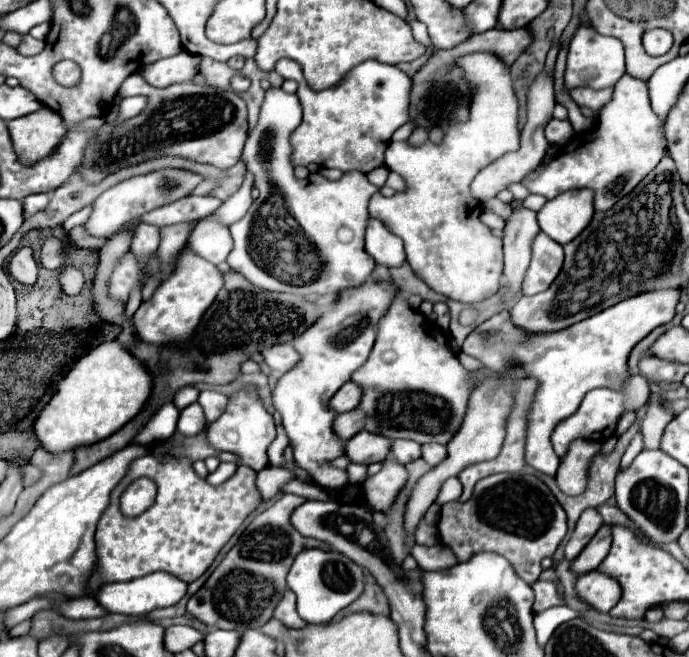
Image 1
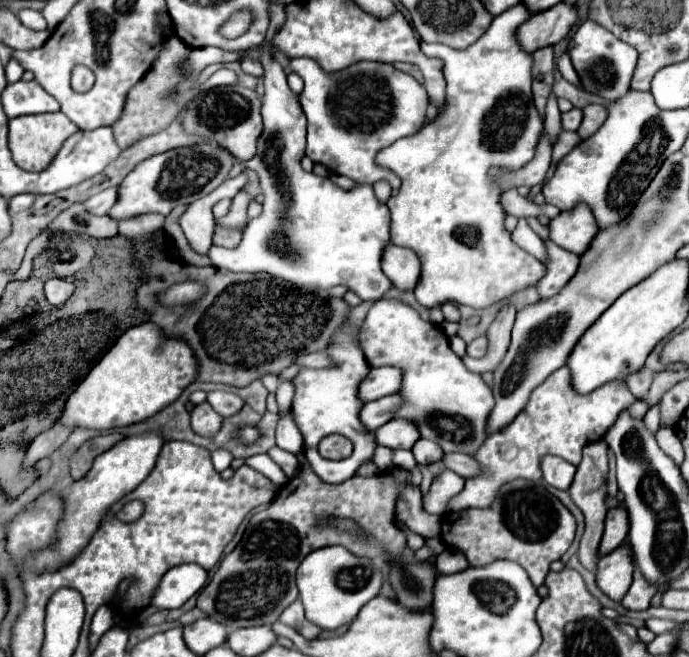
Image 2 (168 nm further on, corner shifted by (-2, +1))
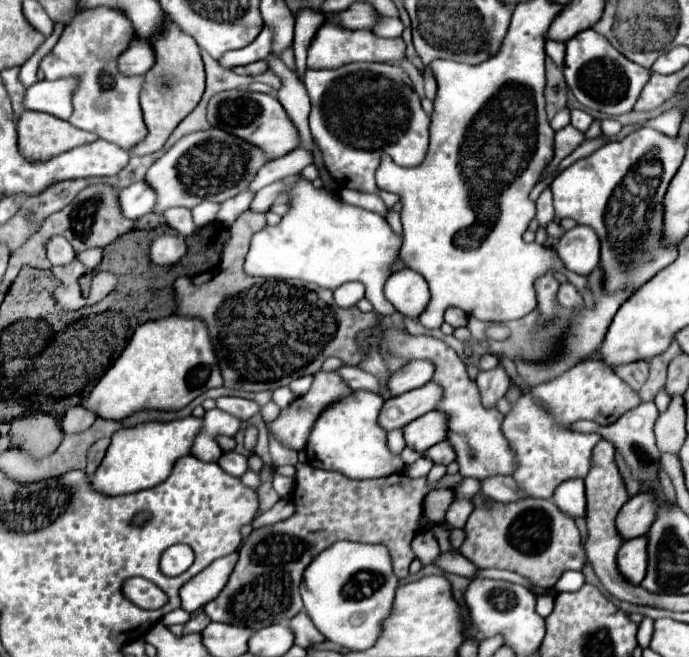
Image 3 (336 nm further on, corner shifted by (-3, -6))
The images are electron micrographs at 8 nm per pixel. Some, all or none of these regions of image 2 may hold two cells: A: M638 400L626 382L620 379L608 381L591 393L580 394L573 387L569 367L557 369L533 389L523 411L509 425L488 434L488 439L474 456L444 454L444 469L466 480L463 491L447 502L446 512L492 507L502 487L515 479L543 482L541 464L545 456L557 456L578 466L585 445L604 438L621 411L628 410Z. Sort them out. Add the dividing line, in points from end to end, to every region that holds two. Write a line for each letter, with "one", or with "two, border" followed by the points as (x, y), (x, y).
A: two, border (474, 456), (473, 458), (483, 469), (483, 472), (476, 477), (466, 480)

